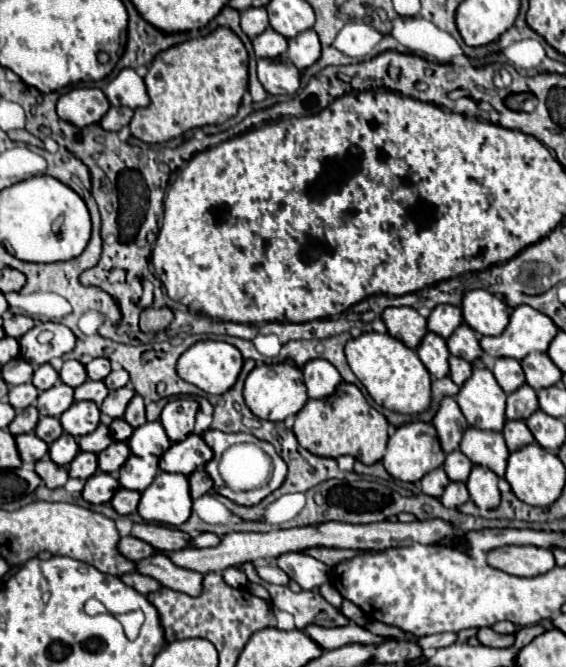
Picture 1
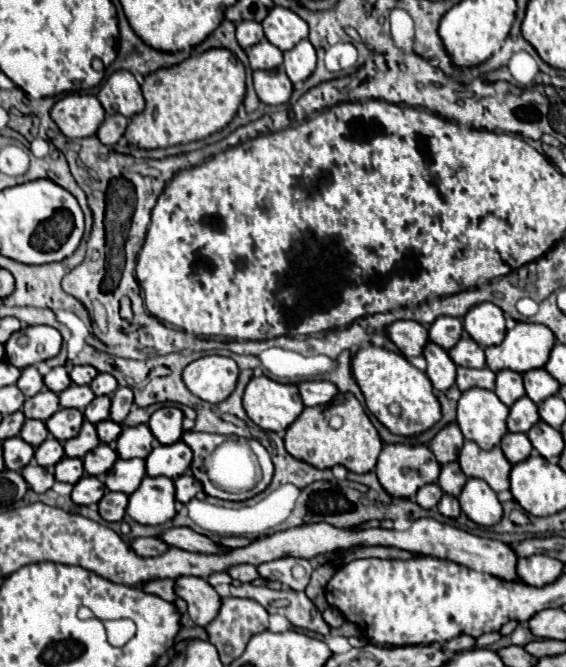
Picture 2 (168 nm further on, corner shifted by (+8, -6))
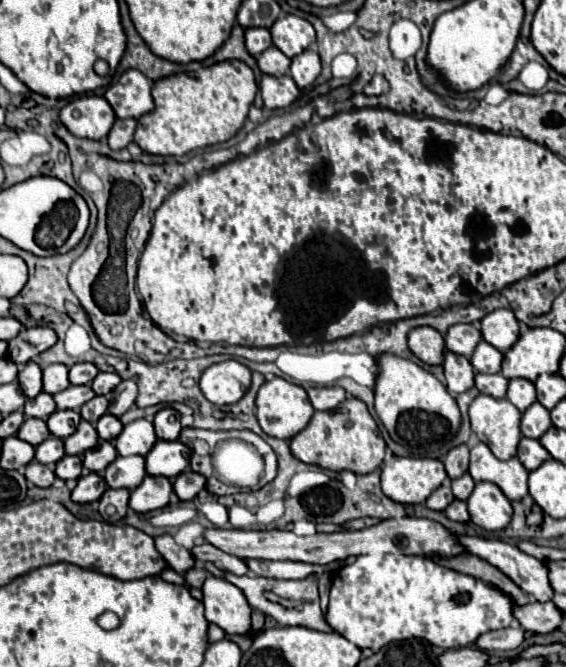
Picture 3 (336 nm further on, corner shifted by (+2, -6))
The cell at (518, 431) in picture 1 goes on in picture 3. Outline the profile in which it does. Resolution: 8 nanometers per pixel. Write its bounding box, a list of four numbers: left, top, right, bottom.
[518,438,550,470]

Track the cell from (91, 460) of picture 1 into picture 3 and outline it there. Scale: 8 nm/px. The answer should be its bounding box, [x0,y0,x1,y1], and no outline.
[56,456,82,480]

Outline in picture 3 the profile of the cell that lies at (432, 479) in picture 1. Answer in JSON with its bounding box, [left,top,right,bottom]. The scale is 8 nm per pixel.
[426,480,454,510]

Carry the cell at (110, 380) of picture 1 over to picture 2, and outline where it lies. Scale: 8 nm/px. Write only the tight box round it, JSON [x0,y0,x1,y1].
[90,374,118,396]

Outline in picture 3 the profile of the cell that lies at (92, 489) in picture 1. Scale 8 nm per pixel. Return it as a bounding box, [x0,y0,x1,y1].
[72,472,106,504]

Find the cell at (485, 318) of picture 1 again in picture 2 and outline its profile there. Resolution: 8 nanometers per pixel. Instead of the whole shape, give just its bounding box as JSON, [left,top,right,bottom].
[464,302,506,348]

